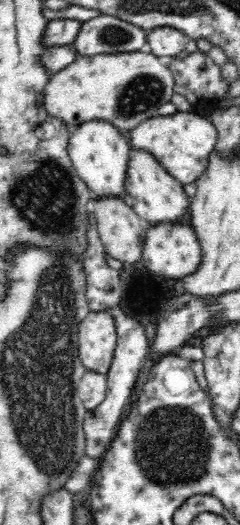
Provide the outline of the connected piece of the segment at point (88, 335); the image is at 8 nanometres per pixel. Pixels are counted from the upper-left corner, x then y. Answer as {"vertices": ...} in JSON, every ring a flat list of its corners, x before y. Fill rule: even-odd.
{"vertices":[[90,312,80,321,78,355,86,369,106,374,117,344,116,324,110,312]]}

